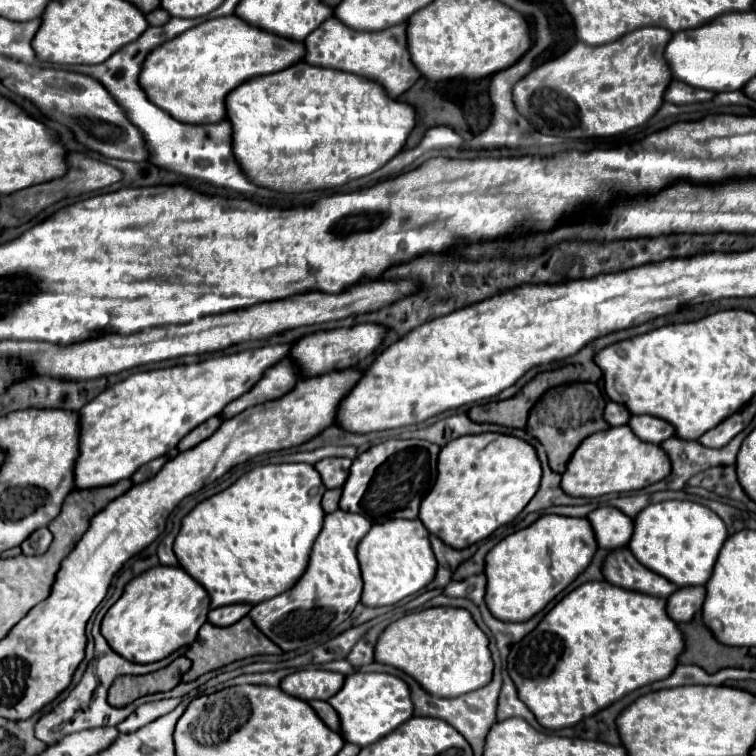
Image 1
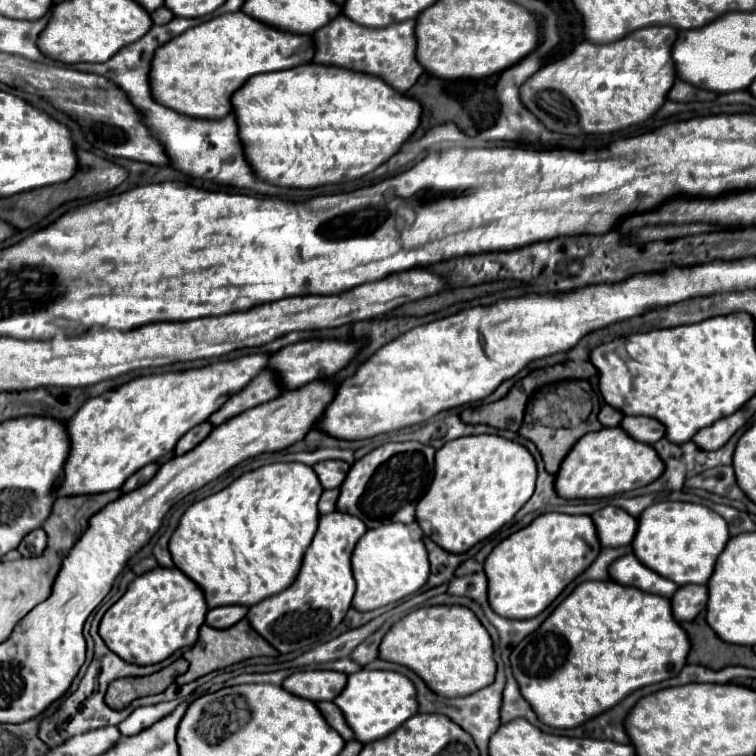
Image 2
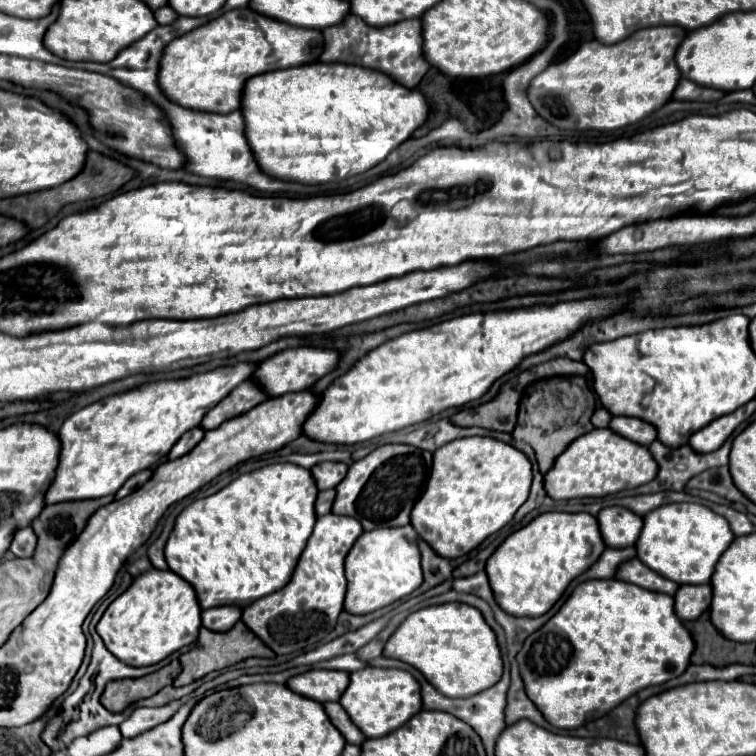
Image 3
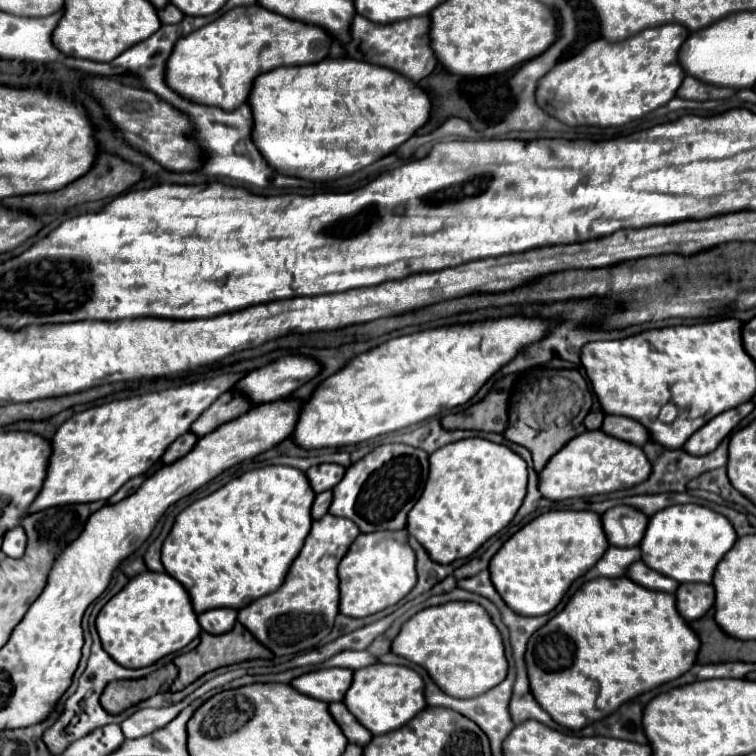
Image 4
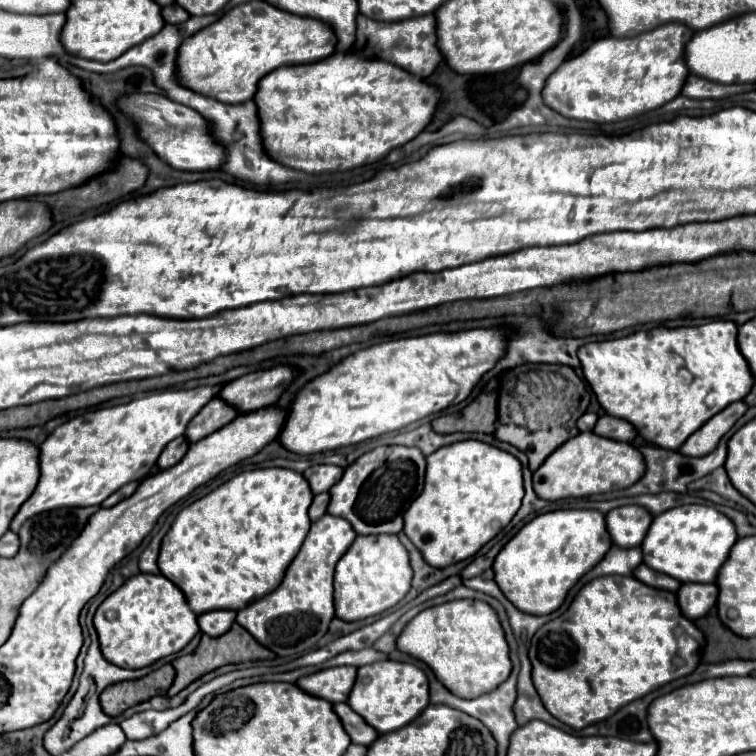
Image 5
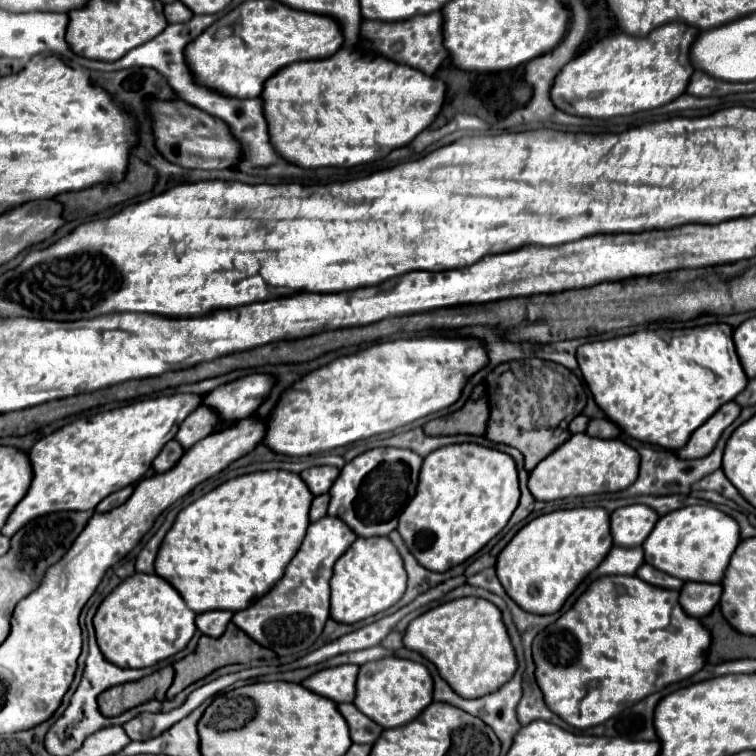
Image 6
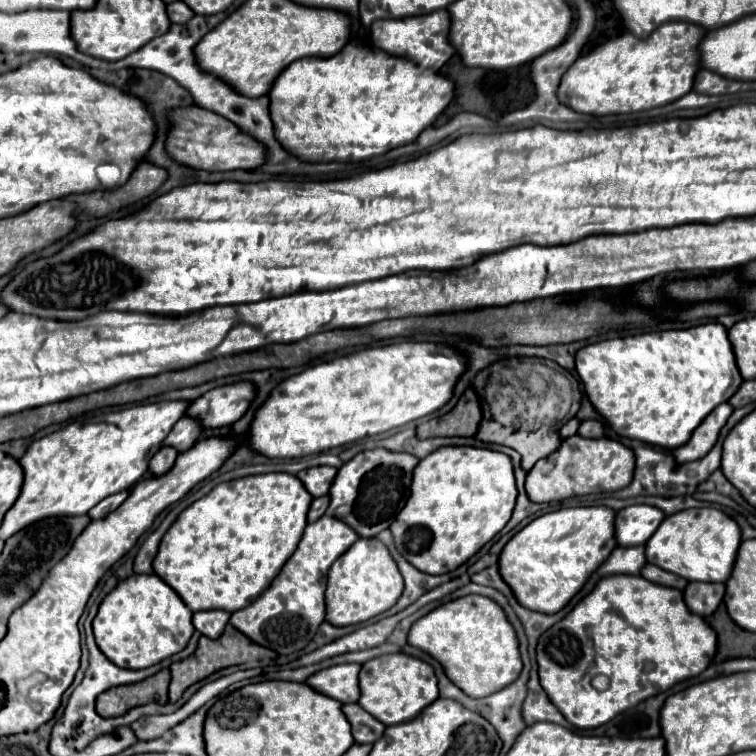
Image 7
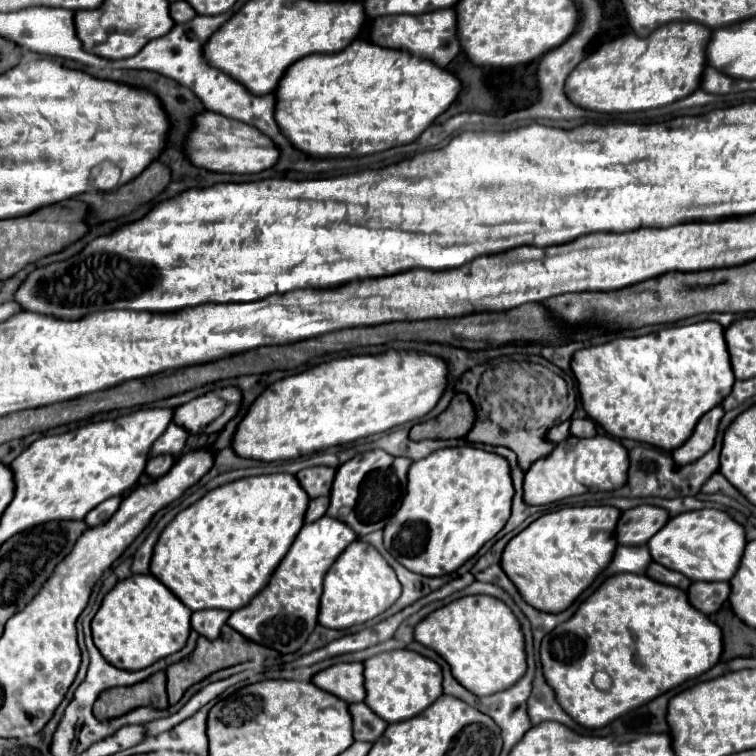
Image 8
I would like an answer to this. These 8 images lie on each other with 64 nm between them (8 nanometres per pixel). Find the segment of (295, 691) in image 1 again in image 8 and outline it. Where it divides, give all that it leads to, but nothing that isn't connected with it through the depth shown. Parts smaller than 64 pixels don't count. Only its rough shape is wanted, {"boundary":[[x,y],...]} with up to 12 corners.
{"boundary":[[342,662],[312,682],[346,700],[362,702],[364,664]]}

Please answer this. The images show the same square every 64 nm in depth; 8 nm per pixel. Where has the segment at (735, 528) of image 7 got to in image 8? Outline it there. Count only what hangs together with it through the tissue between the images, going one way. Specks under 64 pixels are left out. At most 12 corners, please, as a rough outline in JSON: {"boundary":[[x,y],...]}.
{"boundary":[[716,508],[668,520],[652,560],[690,580],[730,580],[746,532]]}

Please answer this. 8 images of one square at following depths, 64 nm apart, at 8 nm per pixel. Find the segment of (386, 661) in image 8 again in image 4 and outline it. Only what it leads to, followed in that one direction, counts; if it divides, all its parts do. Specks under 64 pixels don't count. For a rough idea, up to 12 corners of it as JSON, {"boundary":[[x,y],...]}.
{"boundary":[[396,664],[354,672],[346,708],[386,734],[426,708],[424,680]]}

